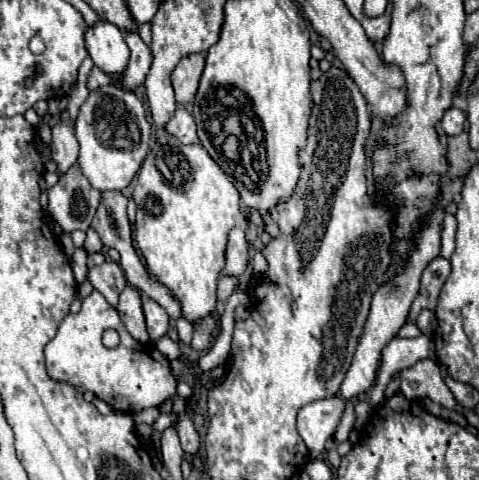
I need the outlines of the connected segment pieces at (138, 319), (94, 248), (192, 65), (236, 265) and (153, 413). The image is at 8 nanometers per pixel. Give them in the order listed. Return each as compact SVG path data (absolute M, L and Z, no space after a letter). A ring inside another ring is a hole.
M126 287L118 299L116 311L120 313L122 323L126 325L128 333L140 341L140 343L148 343L148 333L146 333L146 321L144 321L144 313L142 313L142 299L140 293L134 287Z
M88 229L88 231L86 231L86 241L84 241L82 249L84 249L86 253L100 253L102 247L104 247L104 245L102 245L98 233L96 233L94 229Z
M192 53L180 59L180 63L174 67L170 81L176 93L178 105L186 105L188 101L194 99L200 83L200 75L204 71L204 55L202 53Z
M234 227L228 237L226 267L222 275L240 275L248 263L248 243L242 227Z
M159 407L147 408L134 414L134 424L145 423L152 425L156 419L161 415Z

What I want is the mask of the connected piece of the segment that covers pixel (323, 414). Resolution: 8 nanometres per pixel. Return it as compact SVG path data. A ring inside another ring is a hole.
M334 397L334 399L322 399L322 401L312 401L308 405L304 405L300 411L298 411L298 433L302 437L302 441L306 443L308 451L312 455L322 455L324 449L326 449L326 443L332 439L338 423L340 423L340 417L344 413L344 405L346 401L340 399L340 397Z

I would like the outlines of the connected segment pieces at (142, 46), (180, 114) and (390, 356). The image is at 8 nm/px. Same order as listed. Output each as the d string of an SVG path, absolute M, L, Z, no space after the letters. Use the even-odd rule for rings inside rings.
M128 31L124 35L124 41L130 49L130 61L128 61L128 67L126 67L126 73L122 75L122 87L126 89L136 89L138 85L144 83L148 71L150 71L150 65L152 65L152 53L148 49L148 45L140 39L138 33L134 31Z
M178 107L174 117L168 121L166 125L166 131L170 135L174 135L176 139L180 139L184 145L192 145L192 143L198 143L198 135L196 135L196 123L194 123L194 117L184 109L184 107Z
M420 335L416 339L402 339L394 337L386 349L382 351L382 363L380 373L376 379L376 385L370 391L370 405L376 409L384 403L384 389L390 383L392 375L416 365L420 359L436 359L432 339L426 335Z

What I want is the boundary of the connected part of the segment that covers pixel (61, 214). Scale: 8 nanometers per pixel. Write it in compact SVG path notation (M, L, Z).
M72 165L48 191L48 211L66 233L74 229L86 231L98 201L100 191L88 183L76 165Z

